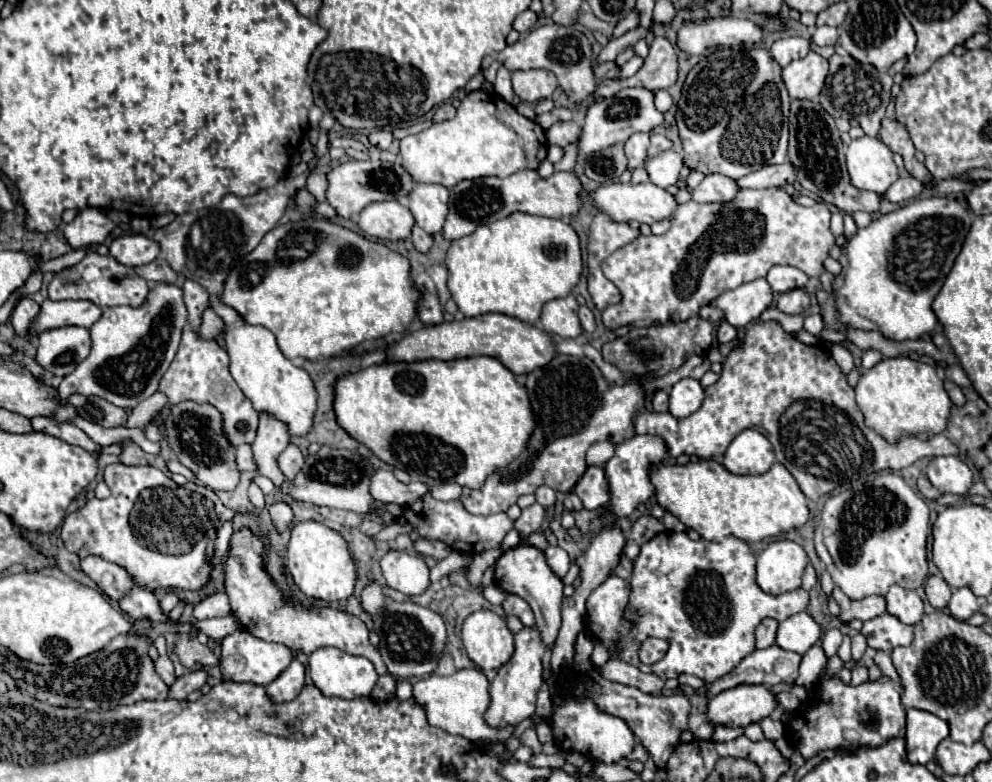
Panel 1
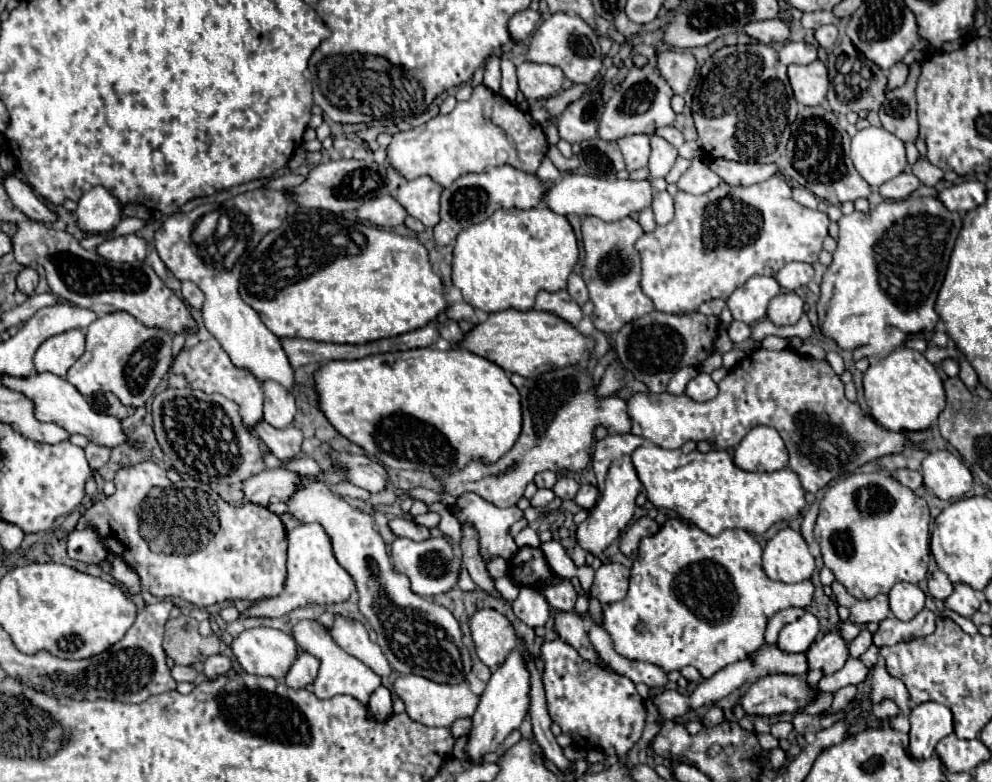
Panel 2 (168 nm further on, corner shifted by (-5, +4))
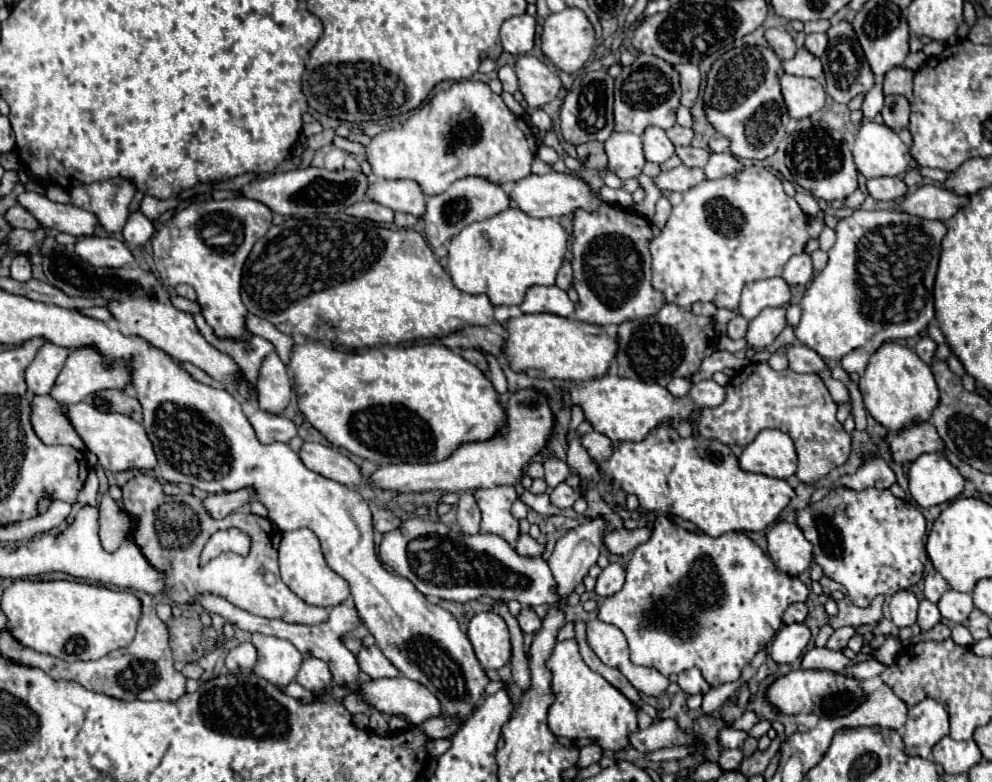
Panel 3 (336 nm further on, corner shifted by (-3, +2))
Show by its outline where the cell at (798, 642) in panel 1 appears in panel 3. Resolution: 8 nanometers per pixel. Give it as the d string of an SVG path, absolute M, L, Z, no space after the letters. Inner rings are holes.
M807 624L783 626L771 642L771 658L777 664L791 664L803 654L809 640L811 640L811 630Z

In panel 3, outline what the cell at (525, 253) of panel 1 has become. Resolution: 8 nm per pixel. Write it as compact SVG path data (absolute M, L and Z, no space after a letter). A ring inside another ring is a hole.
M509 208L483 222L475 222L463 228L449 242L449 275L453 284L465 294L487 294L489 302L499 306L519 306L525 300L525 292L531 286L553 286L555 276L563 264L567 252L567 232L555 218L533 218L525 216L519 208Z

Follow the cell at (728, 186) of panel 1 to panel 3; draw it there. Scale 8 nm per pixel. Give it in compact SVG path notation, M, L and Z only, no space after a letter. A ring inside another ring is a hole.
M685 164L673 168L671 172L661 172L655 176L655 184L661 190L671 190L671 192L685 192L705 180L703 168L689 168Z

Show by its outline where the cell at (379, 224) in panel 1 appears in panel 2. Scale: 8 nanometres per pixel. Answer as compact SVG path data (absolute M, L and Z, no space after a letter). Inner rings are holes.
M383 194L363 202L363 206L359 206L357 210L357 216L375 226L395 228L403 224L403 220L407 218L407 210L403 210L403 206L399 206L399 202L395 202L393 196Z

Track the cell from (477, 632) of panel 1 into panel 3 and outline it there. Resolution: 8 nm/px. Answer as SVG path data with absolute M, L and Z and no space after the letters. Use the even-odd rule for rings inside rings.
M481 612L471 618L467 636L473 644L477 660L485 670L501 668L511 660L509 630L497 612Z

